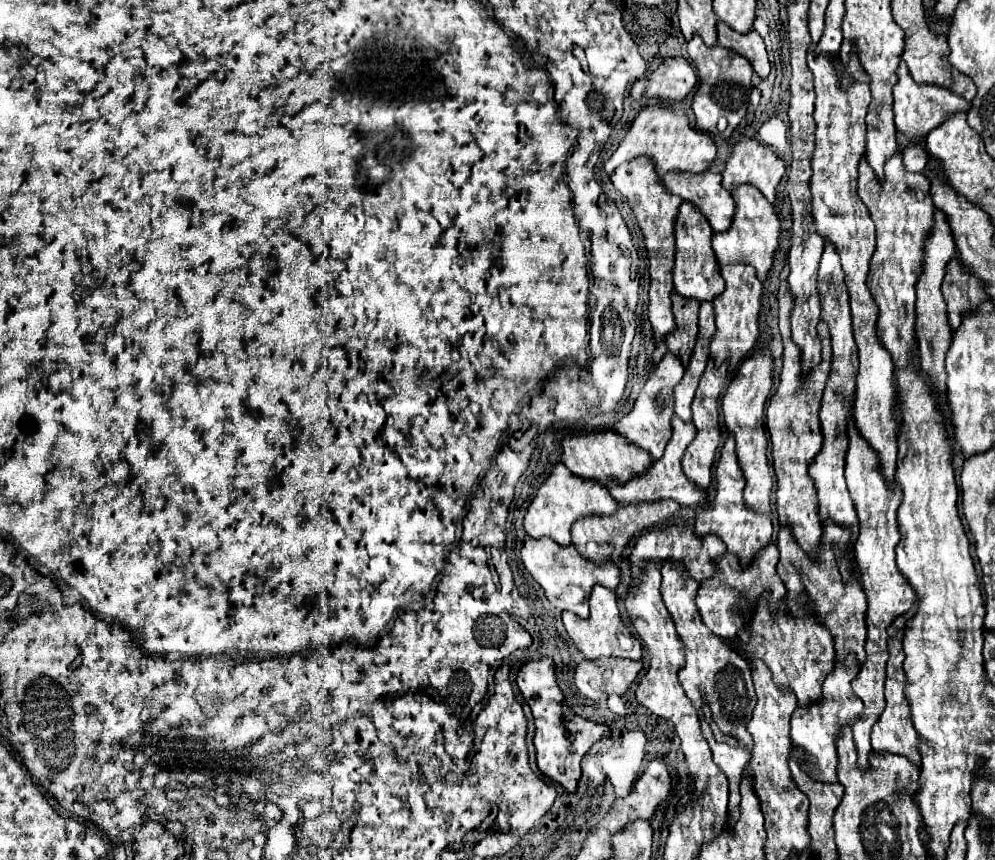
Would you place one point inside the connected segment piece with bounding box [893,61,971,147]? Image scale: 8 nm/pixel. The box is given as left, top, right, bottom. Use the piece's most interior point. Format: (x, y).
(919, 107)

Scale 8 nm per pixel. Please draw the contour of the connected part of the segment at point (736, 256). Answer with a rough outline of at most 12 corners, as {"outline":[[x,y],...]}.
{"outline":[[753,185],[735,187],[733,223],[713,235],[719,263],[765,281],[781,223]]}

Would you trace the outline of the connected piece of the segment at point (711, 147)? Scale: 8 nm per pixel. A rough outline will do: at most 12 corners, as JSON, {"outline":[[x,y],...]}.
{"outline":[[645,107],[605,163],[649,155],[667,171],[703,173],[709,133],[671,107]]}

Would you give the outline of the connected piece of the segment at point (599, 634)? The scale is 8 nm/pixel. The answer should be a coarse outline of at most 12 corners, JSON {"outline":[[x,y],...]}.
{"outline":[[593,587],[589,619],[563,611],[587,659],[641,659],[617,595]]}

